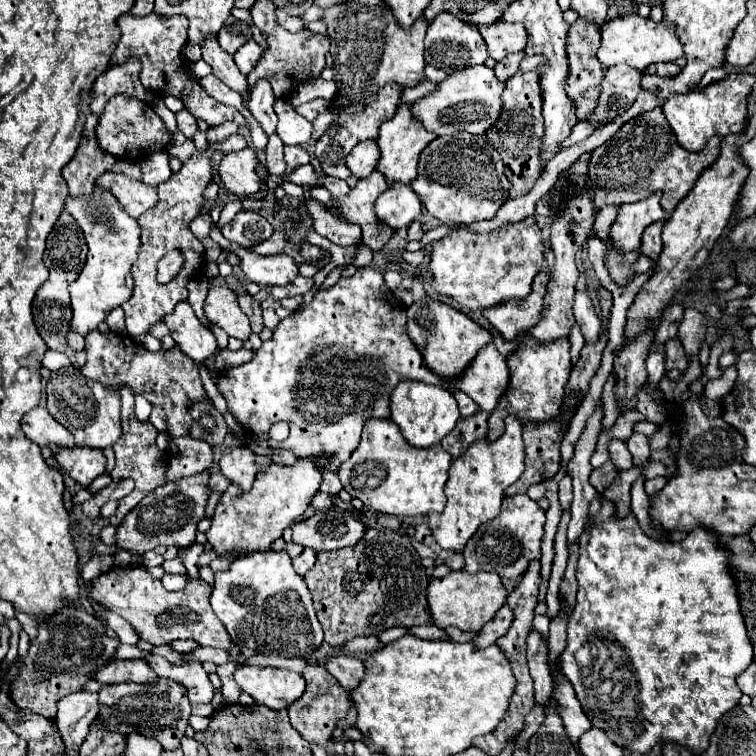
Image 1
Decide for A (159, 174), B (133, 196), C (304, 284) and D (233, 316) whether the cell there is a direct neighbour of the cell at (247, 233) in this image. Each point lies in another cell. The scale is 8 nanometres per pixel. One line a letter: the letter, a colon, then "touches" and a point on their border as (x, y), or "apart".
A: apart
B: apart
C: apart
D: apart

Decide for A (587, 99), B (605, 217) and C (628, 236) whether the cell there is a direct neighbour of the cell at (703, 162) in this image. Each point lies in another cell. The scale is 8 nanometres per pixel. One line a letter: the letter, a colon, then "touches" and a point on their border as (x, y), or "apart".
A: apart
B: touches (610, 204)
C: touches (648, 197)

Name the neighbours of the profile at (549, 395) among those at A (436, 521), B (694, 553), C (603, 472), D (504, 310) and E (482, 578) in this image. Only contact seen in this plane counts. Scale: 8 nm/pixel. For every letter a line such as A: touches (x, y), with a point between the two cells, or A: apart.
A: touches (503, 427)
B: apart
C: apart
D: touches (519, 332)
E: apart

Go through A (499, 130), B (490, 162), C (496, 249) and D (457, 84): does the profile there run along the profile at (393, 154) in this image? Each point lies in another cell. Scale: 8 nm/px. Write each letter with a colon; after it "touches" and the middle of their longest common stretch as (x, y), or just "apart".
A: apart
B: touches (419, 158)
C: apart
D: touches (421, 122)

